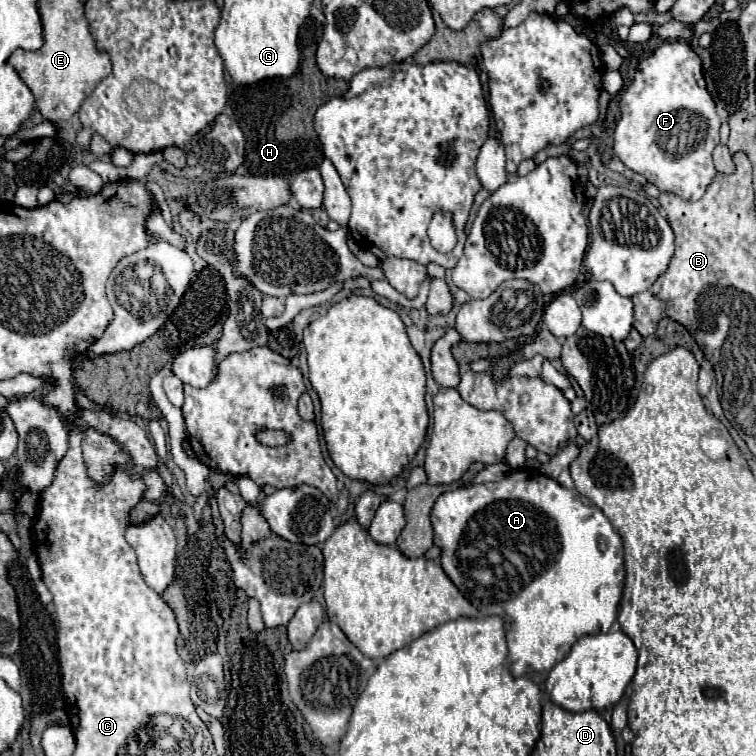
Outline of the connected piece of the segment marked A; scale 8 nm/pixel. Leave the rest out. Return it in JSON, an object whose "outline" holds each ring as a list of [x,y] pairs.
{"outline":[[[517,469],[511,471],[507,477],[503,477],[497,483],[481,483],[481,485],[469,485],[469,487],[459,487],[453,491],[445,491],[439,495],[439,499],[433,505],[431,511],[431,523],[433,523],[433,543],[441,549],[441,567],[445,575],[453,581],[453,585],[463,593],[463,597],[479,609],[483,615],[499,615],[505,623],[505,633],[507,633],[507,645],[509,645],[509,657],[507,657],[507,667],[513,677],[525,677],[531,673],[541,673],[549,671],[569,649],[573,643],[585,635],[593,633],[607,633],[613,621],[617,619],[617,605],[621,601],[621,591],[623,591],[623,581],[625,581],[625,561],[623,561],[623,541],[621,535],[613,529],[609,519],[603,515],[603,511],[595,505],[585,505],[583,499],[577,495],[577,491],[565,489],[559,485],[555,479],[545,477],[537,471],[529,469]]]}

